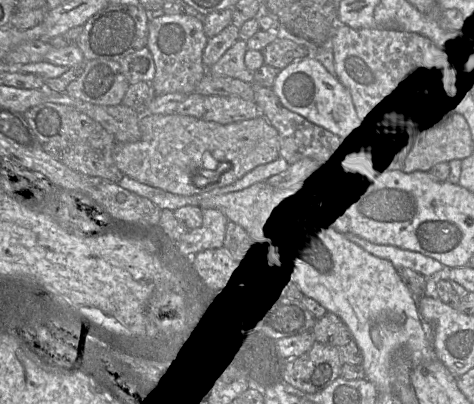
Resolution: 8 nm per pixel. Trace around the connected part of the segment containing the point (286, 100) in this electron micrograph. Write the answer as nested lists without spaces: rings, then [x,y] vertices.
[[[314,57],[296,60],[280,70],[272,89],[288,110],[340,139],[353,138],[359,128],[359,115],[349,91]]]

